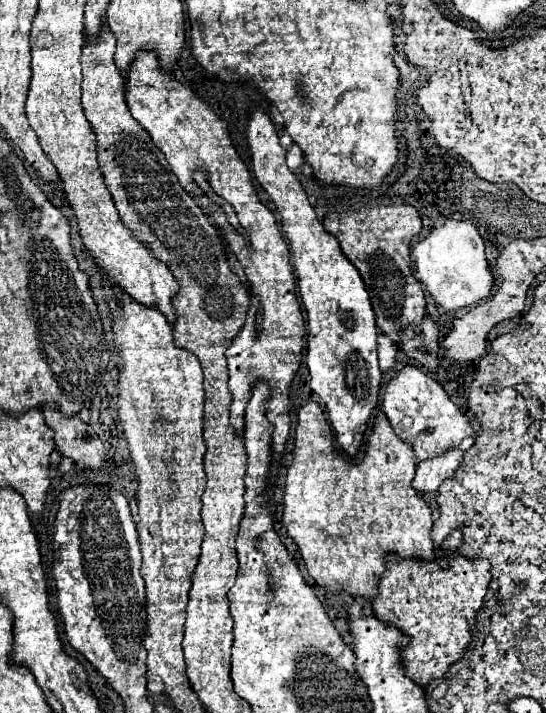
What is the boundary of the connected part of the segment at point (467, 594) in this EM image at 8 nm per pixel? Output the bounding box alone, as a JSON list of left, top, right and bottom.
[371,528,491,686]

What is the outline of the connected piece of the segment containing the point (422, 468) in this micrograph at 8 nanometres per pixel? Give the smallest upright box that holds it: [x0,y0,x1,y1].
[413,448,463,492]

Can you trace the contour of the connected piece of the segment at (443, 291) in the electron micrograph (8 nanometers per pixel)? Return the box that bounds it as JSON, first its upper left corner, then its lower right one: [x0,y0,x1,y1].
[411,218,493,312]

